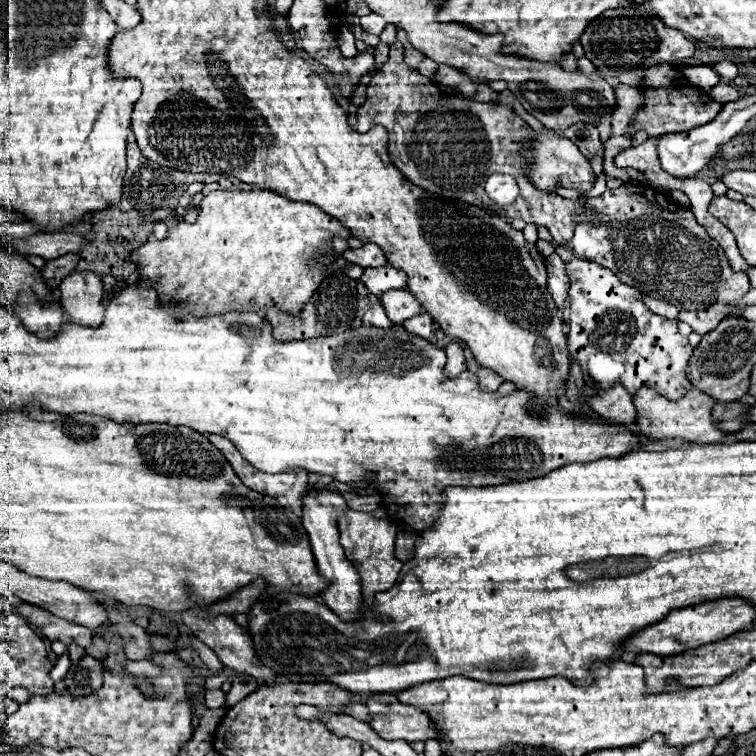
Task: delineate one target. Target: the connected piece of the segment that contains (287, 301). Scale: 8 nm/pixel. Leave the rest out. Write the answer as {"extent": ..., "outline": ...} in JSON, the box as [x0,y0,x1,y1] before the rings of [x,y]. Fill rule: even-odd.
{"extent":[132,189,352,315],"outline":[[[216,189],[204,195],[196,223],[178,223],[162,241],[148,241],[132,251],[132,261],[138,265],[144,279],[156,279],[160,299],[182,303],[194,315],[220,315],[224,311],[258,311],[276,303],[288,313],[298,313],[312,297],[322,279],[348,265],[342,257],[352,233],[334,217],[312,203],[292,201],[270,189],[232,191]]]}

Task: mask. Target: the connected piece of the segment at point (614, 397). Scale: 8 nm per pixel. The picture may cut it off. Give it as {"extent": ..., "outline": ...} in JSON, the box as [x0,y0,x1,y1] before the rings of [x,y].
{"extent":[590,385,638,425],"outline":[[[620,385],[596,395],[590,405],[600,417],[618,425],[634,425],[638,417],[632,395]]]}

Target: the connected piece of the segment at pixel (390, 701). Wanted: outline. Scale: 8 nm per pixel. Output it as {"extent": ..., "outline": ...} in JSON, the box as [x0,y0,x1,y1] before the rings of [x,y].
{"extent":[366,695,432,741],"outline":[[[374,695],[366,701],[370,711],[368,725],[388,741],[426,741],[432,739],[432,723],[424,711],[404,705],[396,695]]]}

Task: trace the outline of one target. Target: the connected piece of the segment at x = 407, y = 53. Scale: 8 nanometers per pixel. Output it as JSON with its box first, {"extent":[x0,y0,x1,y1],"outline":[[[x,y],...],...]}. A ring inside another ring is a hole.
{"extent":[398,29,424,69],"outline":[[[398,29],[398,41],[402,41],[402,45],[404,45],[404,61],[408,63],[408,67],[416,69],[424,61],[424,55],[410,45],[410,41],[406,37],[406,31],[402,31],[402,29]]]}

